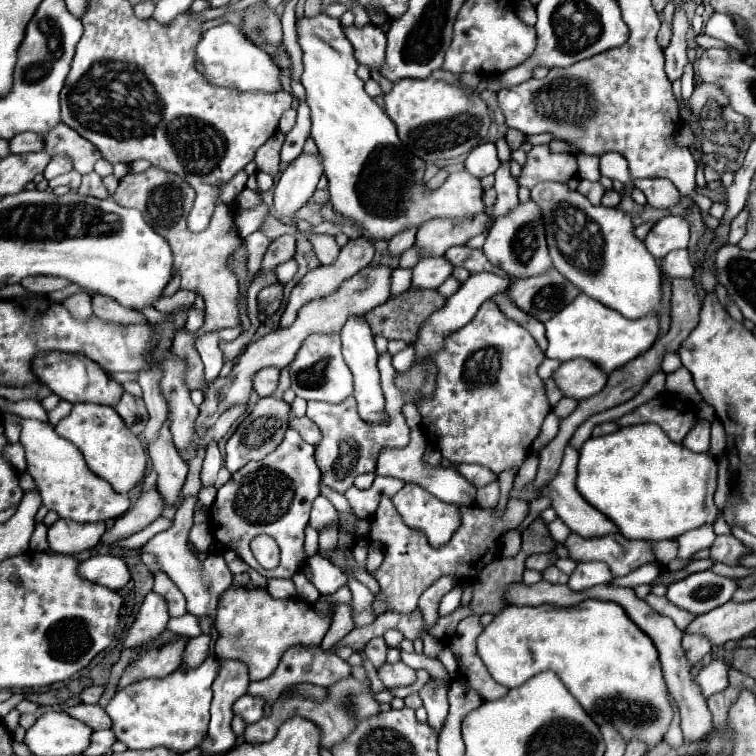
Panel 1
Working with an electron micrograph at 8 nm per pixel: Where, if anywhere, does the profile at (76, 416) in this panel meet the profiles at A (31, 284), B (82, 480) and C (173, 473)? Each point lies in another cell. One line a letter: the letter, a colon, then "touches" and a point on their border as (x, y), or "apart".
A: apart
B: touches (87, 464)
C: touches (147, 454)

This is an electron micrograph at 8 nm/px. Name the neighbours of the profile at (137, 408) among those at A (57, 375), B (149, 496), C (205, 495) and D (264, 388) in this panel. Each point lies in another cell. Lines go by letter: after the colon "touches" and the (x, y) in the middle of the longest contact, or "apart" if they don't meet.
A: touches (119, 398)
B: apart
C: apart
D: apart

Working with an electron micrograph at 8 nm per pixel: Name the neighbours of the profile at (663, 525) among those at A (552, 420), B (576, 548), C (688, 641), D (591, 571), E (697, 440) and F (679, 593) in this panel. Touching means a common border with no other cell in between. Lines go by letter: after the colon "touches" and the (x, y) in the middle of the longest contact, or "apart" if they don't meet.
A: apart
B: touches (633, 539)
C: apart
D: apart
E: touches (691, 450)
F: apart

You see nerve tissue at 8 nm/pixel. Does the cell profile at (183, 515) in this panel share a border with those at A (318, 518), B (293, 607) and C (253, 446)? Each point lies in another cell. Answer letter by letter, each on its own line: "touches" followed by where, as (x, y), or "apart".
A: apart
B: touches (218, 602)
C: apart

